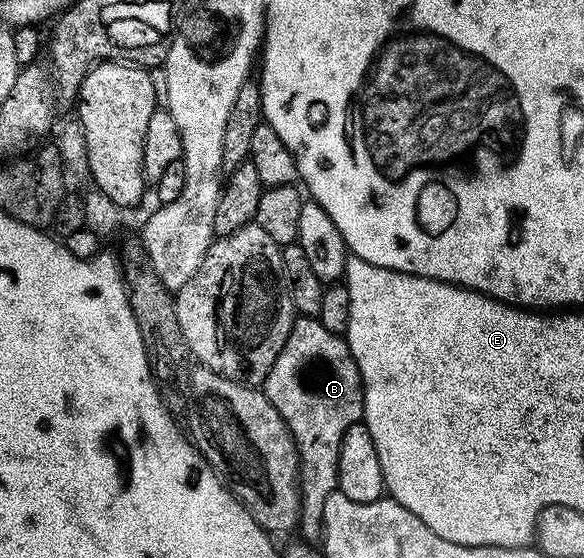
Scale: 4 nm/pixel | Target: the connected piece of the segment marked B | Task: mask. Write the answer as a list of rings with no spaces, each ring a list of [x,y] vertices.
[[[300,316],[289,331],[289,339],[285,339],[285,347],[281,347],[281,355],[273,363],[267,380],[261,386],[269,403],[277,407],[281,419],[287,425],[295,447],[299,450],[299,483],[301,500],[299,502],[298,532],[303,532],[304,538],[318,538],[323,532],[323,512],[325,499],[336,492],[339,483],[339,452],[341,439],[345,439],[345,431],[351,425],[363,421],[363,380],[359,374],[357,363],[351,354],[351,348],[340,334],[325,331],[318,319]]]

